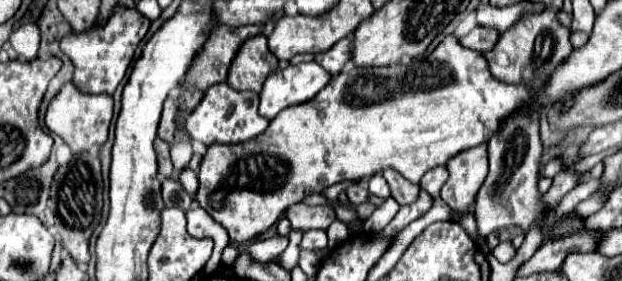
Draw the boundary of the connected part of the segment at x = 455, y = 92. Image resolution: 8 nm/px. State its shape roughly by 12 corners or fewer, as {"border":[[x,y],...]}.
{"border":[[447,35],[345,67],[211,145],[197,203],[245,243],[289,205],[489,141],[525,99]]}

